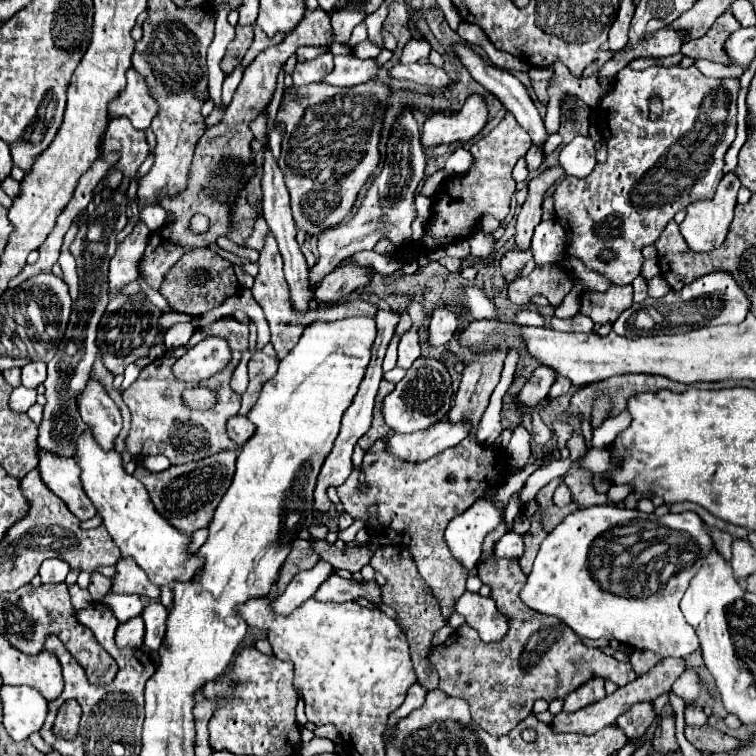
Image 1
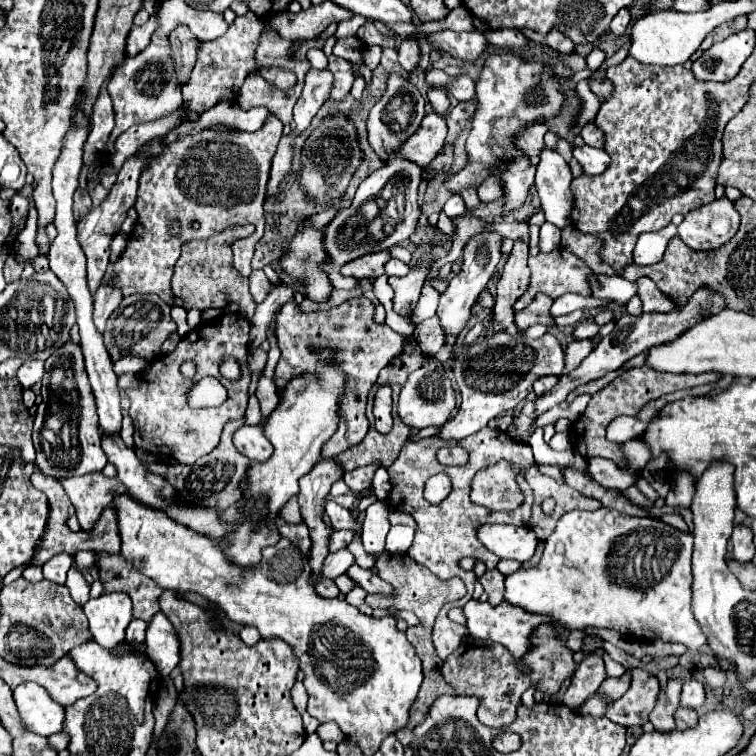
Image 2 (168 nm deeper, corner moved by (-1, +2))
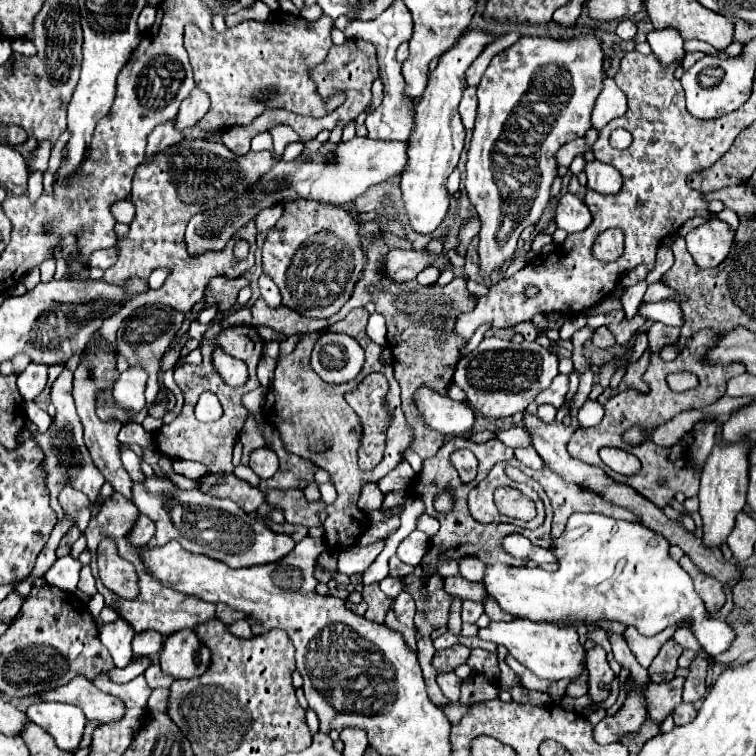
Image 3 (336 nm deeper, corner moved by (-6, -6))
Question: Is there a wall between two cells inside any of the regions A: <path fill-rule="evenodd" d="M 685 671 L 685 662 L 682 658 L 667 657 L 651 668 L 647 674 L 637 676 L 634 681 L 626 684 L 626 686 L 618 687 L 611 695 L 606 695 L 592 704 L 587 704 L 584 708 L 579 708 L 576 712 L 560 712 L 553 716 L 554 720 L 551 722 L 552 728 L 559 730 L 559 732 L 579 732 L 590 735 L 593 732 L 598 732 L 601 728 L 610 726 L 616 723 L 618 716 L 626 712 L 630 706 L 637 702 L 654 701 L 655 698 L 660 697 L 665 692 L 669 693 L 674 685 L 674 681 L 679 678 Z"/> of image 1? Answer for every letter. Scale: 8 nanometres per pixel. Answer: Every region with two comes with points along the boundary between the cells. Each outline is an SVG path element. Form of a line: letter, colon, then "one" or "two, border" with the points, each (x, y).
A: one

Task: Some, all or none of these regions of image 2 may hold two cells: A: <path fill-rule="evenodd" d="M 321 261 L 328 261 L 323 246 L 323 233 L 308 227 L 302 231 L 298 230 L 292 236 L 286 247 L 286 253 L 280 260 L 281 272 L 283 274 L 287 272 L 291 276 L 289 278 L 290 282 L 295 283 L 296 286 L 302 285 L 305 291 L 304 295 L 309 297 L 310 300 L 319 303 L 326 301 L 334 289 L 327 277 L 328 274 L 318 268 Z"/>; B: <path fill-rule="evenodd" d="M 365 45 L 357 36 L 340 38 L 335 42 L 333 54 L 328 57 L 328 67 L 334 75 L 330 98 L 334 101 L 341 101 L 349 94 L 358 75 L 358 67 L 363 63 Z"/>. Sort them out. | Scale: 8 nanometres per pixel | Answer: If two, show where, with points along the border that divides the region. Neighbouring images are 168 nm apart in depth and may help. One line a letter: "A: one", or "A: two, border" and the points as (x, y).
A: one
B: two, border (332, 54), (348, 59), (352, 63), (352, 69), (356, 74)

